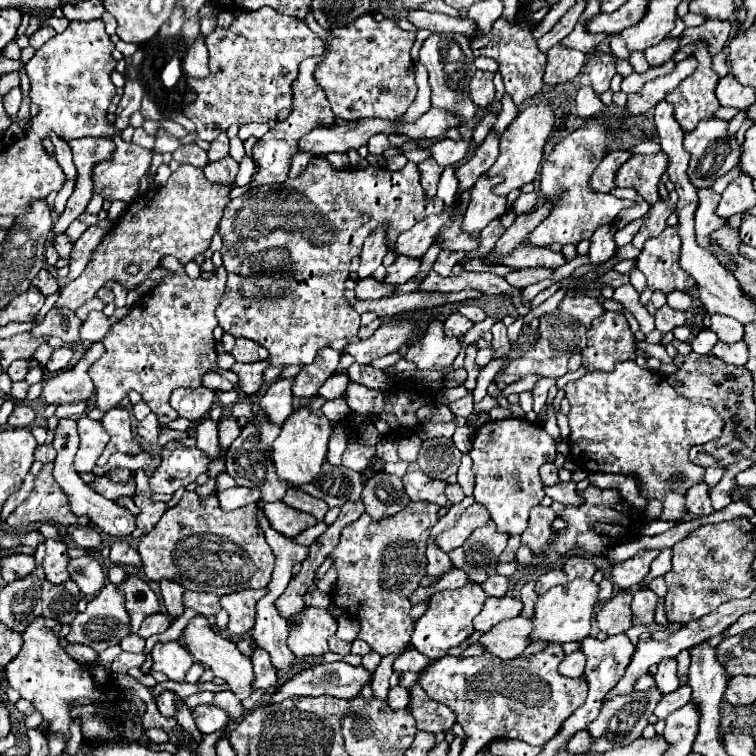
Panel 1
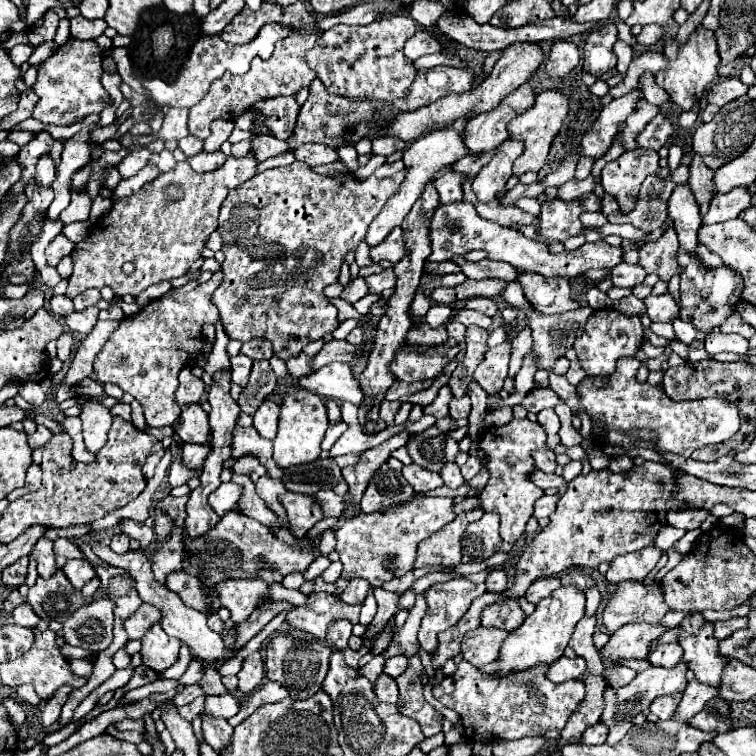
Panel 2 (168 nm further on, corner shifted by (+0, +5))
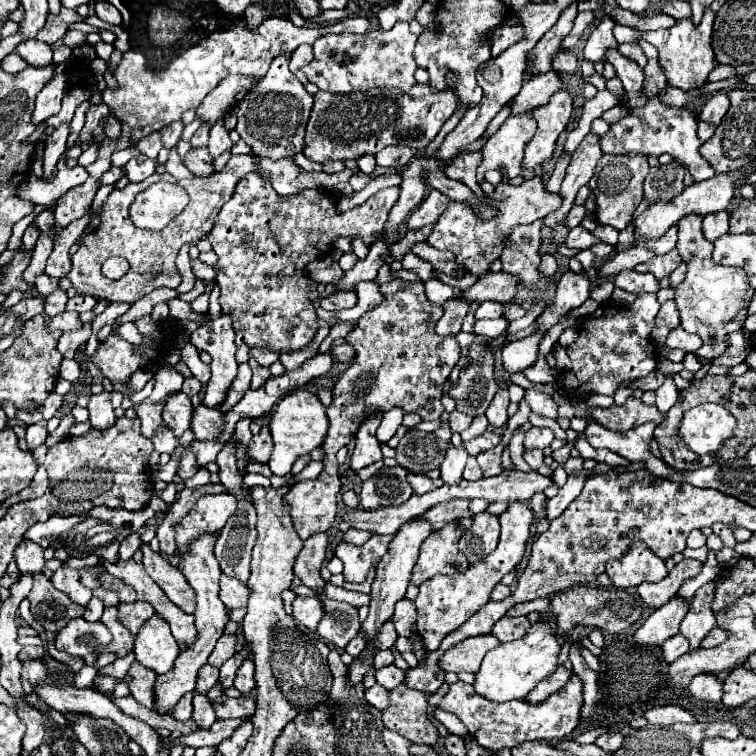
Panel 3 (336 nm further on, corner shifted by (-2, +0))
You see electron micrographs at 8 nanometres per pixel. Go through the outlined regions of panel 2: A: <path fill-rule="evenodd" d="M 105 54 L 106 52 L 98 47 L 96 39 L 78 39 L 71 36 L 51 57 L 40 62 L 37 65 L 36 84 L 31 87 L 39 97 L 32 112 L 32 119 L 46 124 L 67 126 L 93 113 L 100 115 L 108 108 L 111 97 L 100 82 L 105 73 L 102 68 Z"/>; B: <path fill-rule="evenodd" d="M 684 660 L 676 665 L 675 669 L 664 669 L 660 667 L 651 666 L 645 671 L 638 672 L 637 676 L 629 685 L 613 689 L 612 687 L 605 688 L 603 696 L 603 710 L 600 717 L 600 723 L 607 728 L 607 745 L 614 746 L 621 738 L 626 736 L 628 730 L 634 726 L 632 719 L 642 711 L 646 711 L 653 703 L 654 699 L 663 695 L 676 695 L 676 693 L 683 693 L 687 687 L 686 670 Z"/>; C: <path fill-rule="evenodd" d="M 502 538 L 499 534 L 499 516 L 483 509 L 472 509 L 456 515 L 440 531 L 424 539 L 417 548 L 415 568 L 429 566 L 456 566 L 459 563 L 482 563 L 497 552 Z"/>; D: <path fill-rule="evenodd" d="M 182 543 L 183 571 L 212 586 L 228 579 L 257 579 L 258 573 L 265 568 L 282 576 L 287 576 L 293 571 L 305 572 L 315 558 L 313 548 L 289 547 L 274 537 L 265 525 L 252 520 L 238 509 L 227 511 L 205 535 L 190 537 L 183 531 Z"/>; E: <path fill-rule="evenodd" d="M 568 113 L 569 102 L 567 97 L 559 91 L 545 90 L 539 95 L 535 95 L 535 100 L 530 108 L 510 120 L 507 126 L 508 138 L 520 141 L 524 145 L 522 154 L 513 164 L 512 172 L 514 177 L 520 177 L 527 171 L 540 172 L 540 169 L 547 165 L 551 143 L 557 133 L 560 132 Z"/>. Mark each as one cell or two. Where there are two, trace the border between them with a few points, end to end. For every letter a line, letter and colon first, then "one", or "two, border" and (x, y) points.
A: one
B: one
C: two, border (484, 511), (478, 520), (470, 522), (465, 527), (460, 539), (461, 561)
D: one
E: one

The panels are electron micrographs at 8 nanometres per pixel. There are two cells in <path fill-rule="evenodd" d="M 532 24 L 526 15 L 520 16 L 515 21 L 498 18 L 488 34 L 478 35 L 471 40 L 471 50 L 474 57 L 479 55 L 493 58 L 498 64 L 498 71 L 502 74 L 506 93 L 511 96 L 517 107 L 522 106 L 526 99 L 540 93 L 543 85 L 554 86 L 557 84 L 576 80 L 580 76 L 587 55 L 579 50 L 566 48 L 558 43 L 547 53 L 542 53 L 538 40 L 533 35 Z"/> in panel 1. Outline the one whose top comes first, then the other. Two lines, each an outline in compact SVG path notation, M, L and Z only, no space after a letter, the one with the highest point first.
M526 15L520 16L515 21L506 18L498 18L492 30L488 34L478 35L471 40L471 50L474 57L479 55L493 58L498 64L498 71L502 74L506 93L511 96L517 107L522 106L526 99L540 93L543 87L546 56L539 48L538 40L533 35L532 24L528 22Z
M558 43L545 53L546 67L543 76L545 85L557 84L576 80L580 76L587 55L579 50L566 48L564 44Z

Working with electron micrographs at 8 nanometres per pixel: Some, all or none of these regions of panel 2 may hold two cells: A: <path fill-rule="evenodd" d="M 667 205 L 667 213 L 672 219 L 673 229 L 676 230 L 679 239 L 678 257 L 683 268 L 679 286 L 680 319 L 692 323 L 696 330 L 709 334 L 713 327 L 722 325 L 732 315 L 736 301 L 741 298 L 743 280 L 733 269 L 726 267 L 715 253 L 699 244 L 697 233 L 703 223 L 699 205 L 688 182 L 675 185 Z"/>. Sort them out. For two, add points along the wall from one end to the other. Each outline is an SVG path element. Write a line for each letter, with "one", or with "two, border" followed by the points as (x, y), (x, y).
A: two, border (699, 244), (696, 250), (699, 261), (696, 261), (688, 252), (679, 248)

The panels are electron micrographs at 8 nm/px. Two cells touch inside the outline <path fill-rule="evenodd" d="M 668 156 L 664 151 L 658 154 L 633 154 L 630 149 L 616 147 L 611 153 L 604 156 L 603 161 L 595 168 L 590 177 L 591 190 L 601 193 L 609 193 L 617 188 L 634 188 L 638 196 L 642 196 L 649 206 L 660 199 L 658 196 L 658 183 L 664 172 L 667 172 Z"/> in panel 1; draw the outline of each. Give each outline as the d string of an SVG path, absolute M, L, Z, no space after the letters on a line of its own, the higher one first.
M616 147L611 153L606 154L590 177L591 190L601 193L609 193L614 190L617 170L632 156L633 153L630 149L620 147Z
M664 151L658 154L633 154L624 162L615 175L615 187L634 188L649 206L660 199L658 183L664 172L667 172L668 156Z

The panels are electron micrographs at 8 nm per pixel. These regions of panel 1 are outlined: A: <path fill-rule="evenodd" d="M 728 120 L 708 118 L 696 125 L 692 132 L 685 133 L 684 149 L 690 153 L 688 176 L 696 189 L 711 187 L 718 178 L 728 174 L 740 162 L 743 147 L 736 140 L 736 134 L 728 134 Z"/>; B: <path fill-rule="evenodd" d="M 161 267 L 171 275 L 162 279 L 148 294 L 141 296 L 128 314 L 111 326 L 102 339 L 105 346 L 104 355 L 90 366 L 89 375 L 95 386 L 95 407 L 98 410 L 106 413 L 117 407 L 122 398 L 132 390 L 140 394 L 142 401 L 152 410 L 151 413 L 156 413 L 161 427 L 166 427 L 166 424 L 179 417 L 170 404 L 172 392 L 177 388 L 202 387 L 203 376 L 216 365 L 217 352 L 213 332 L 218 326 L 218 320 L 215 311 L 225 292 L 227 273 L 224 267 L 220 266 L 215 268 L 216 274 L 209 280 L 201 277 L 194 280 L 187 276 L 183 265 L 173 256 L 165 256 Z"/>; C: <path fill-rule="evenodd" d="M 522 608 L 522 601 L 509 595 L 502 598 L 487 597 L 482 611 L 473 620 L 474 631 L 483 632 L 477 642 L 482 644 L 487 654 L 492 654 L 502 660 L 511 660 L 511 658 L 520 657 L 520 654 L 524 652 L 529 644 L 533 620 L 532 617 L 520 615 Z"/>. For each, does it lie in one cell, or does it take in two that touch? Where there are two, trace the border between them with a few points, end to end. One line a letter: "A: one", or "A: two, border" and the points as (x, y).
A: one
B: one
C: two, border (519, 615), (503, 619), (483, 633)

